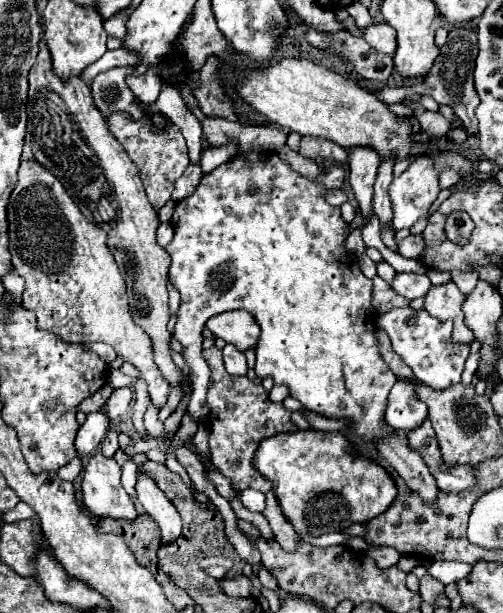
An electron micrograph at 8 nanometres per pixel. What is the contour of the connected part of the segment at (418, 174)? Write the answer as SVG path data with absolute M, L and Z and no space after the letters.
M416 158L390 184L390 198L394 210L394 228L410 228L420 216L428 212L438 198L438 172L432 168L432 158Z

